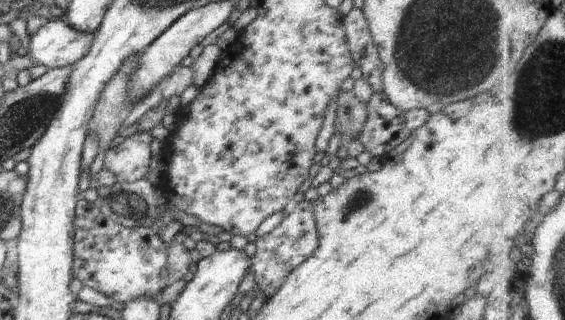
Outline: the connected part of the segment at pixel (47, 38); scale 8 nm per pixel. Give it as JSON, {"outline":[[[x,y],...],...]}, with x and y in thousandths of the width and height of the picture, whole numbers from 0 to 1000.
{"outline":[[[85,56],[85,69],[55,113],[50,175],[65,200],[76,200],[87,216],[127,203],[143,188],[163,147],[168,103],[133,94],[112,59]]]}

